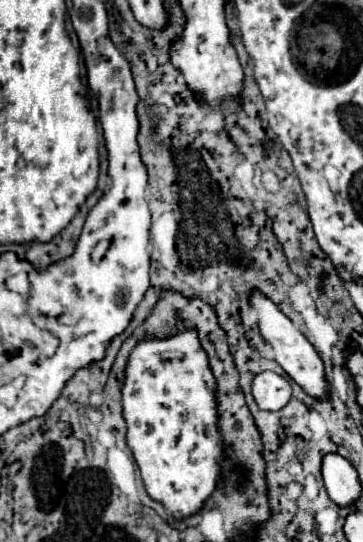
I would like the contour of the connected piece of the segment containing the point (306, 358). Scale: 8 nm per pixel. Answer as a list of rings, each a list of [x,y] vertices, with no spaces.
[[[253,292],[251,294],[251,306],[257,310],[259,314],[259,330],[263,334],[263,338],[273,346],[275,350],[275,360],[277,364],[313,398],[317,400],[325,400],[329,396],[329,384],[325,380],[325,368],[323,368],[323,360],[317,354],[317,350],[313,348],[313,344],[295,328],[295,324],[271,302],[267,300],[261,292]]]

